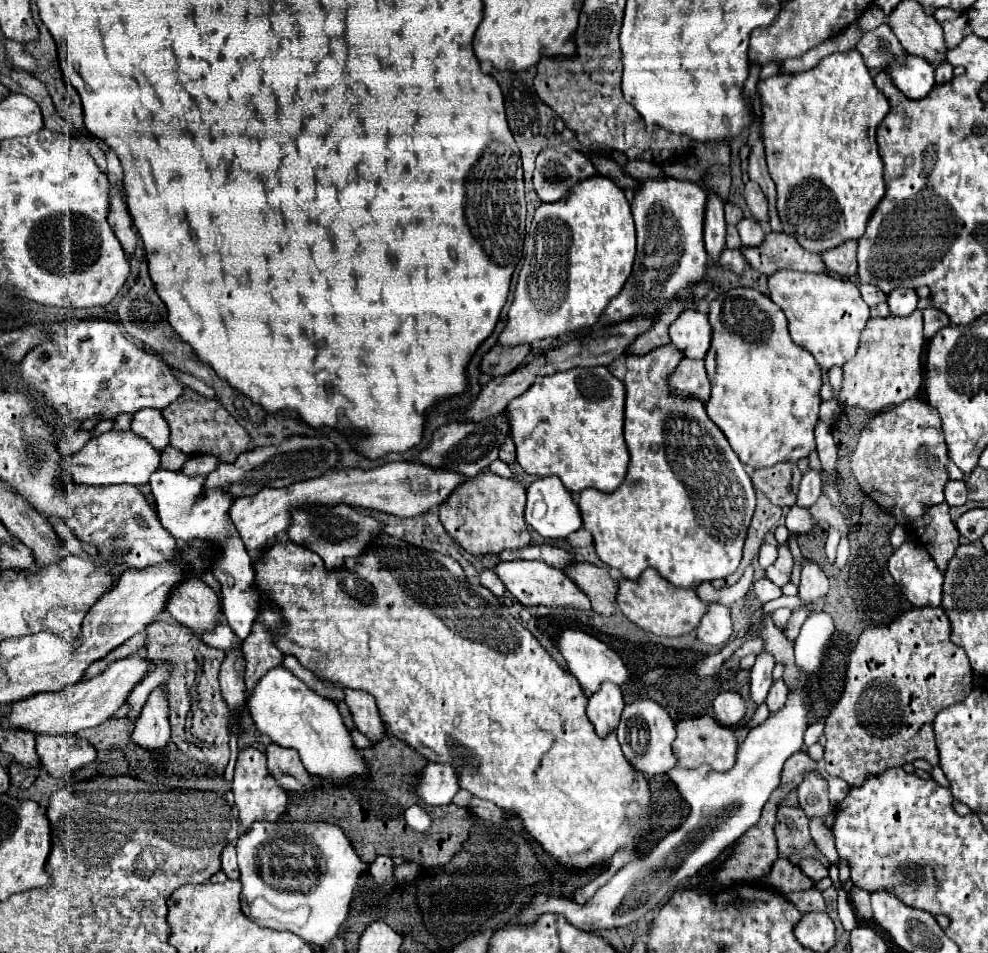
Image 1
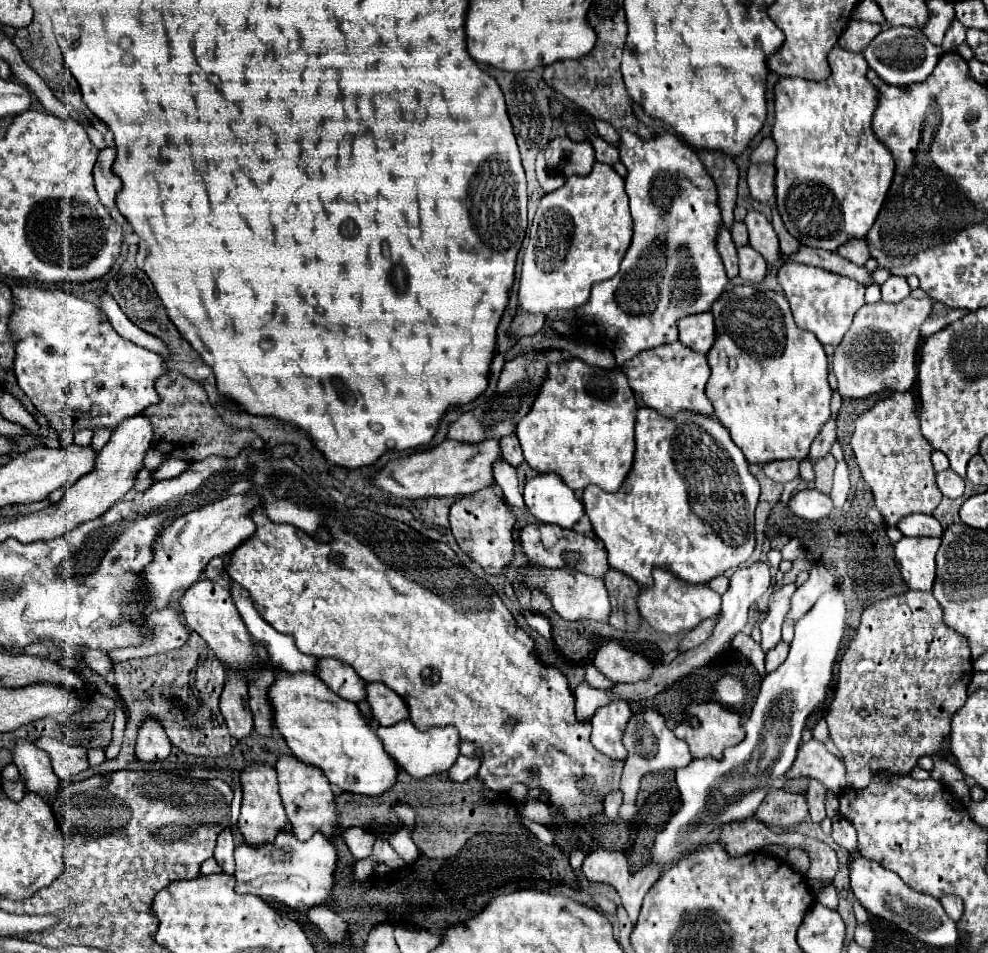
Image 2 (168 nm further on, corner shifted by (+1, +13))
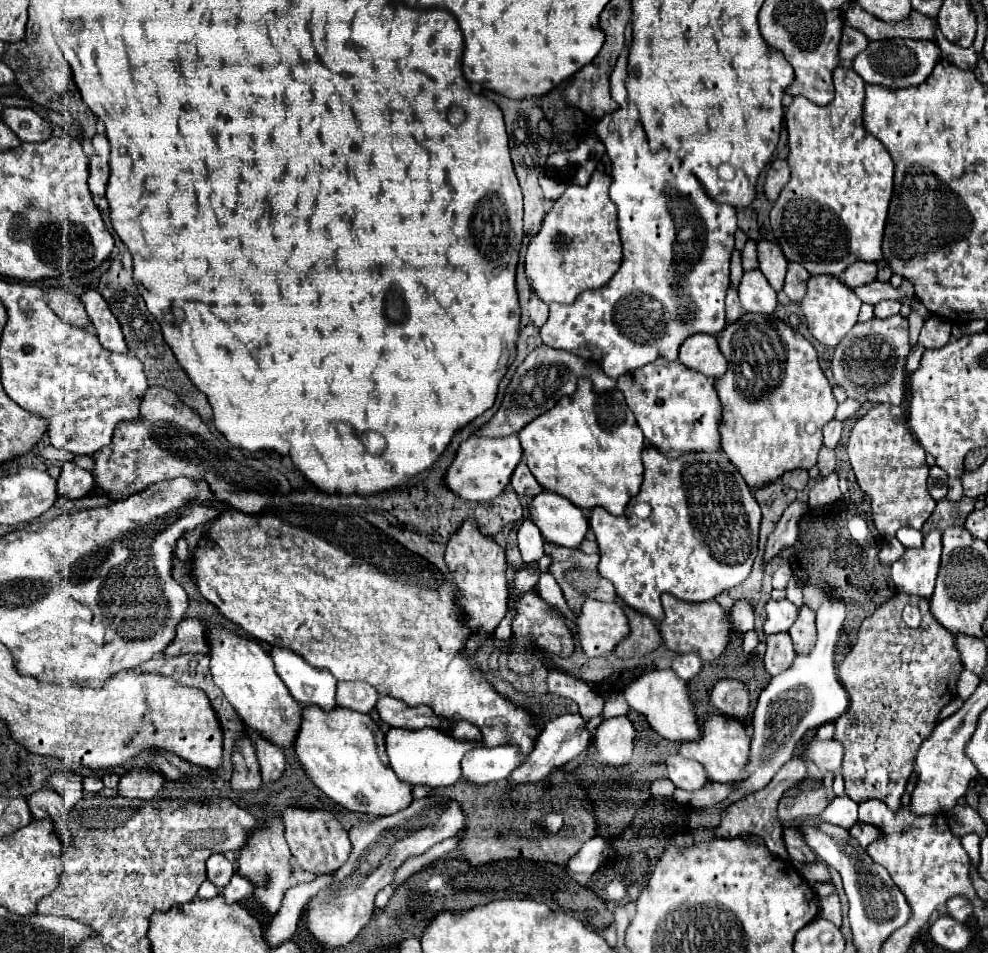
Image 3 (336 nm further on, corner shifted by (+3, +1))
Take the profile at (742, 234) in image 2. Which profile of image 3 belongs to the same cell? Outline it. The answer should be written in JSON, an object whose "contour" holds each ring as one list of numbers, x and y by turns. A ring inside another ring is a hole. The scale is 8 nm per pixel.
{"contour":[[748,239,744,249,742,249,742,267,744,271,748,269,756,269,758,267,758,257,756,257,756,241]]}

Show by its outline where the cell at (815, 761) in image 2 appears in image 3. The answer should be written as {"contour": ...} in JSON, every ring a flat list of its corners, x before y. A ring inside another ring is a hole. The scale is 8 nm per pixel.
{"contour":[[814,741,808,747,806,757,818,765,822,773,834,773,840,771,842,765,842,745,838,741]]}

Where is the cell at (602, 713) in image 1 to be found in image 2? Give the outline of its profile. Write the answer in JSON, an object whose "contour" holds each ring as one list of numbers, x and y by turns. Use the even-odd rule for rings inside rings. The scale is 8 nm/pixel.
{"contour":[[612,701,600,707,592,717,592,743,598,751,608,755,610,759,626,761,628,751,622,745,622,735,626,731,626,723,630,721,632,711,626,701]]}

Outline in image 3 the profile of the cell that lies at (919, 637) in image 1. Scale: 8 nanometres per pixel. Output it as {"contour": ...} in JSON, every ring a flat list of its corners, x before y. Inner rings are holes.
{"contour":[[898,593,884,605,876,609,874,615,866,617,858,629,858,643,846,655,842,665,838,667,838,679,842,681,850,705,844,715,834,721,834,741,842,743,844,747,844,761,842,761,842,775,846,785,846,795,856,801,880,799,892,811,900,807,900,799,906,791,906,783,914,771,914,759,918,753,920,743,932,735,940,711,956,699,956,683,962,671,962,657,958,657,958,647,950,631,946,631,928,609,928,601,914,595],[904,605,916,605,922,611,922,625,918,629,908,627,902,621]]}

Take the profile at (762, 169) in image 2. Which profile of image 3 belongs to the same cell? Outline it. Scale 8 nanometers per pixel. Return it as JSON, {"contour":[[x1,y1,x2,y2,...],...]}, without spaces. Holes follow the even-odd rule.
{"contour":[[774,159,766,173,766,179,764,179,764,197,770,203,774,203,778,199,778,193,782,191,788,177,790,177,790,171,788,171,786,159]]}

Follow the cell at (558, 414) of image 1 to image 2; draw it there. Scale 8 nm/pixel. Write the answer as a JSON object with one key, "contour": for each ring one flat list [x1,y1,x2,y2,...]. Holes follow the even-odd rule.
{"contour":[[580,359,552,365,536,405,516,429,524,459,540,473,556,473,574,491,598,485,614,493,622,487,634,463,636,407,622,371,592,367]]}

